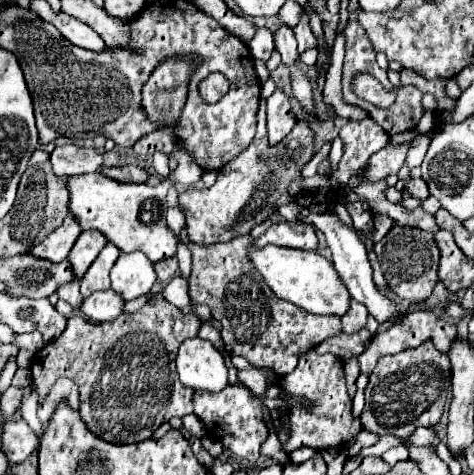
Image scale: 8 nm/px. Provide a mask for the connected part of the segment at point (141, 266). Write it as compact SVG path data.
M123 252L111 268L111 288L119 292L125 300L147 294L155 280L157 276L153 264L143 252Z

